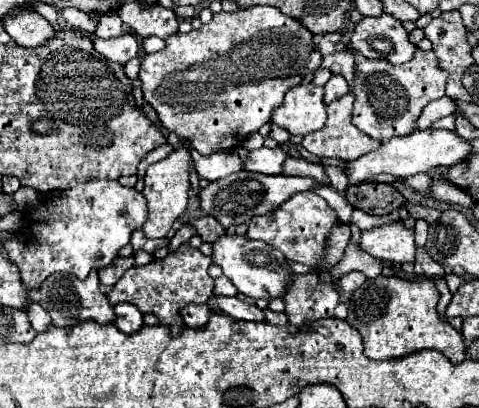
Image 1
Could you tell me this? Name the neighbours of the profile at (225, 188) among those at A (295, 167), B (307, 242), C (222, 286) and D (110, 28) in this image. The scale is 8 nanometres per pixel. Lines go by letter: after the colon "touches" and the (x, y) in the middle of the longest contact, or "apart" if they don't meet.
A: touches (303, 176)
B: touches (279, 205)
C: apart
D: apart

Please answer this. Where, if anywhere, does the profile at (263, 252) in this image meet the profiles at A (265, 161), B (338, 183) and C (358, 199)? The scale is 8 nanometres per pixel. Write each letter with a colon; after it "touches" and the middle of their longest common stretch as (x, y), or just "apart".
A: apart
B: apart
C: apart

